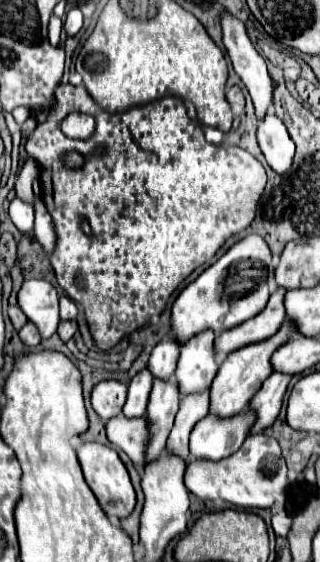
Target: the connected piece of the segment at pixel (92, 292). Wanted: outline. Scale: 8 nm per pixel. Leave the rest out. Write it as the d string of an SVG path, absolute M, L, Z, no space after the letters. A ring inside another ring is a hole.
M59 83L57 89L55 89L55 99L53 99L53 107L51 107L51 115L47 119L47 123L39 123L35 127L35 131L29 135L27 143L25 143L25 149L29 153L29 157L37 159L39 165L41 165L41 199L47 207L47 211L51 213L53 217L53 223L55 223L55 233L57 233L57 243L55 243L55 249L53 253L49 255L49 263L55 271L55 277L57 277L57 283L65 289L65 293L77 303L83 307L85 311L85 317L89 321L89 329L93 333L93 339L95 343L99 345L99 349L111 349L121 337L129 335L133 329L141 327L145 321L149 321L153 315L159 315L167 303L167 299L171 297L171 293L179 287L179 283L183 283L199 265L203 265L205 261L209 261L217 249L235 233L243 231L245 227L251 225L253 217L255 217L255 211L257 211L257 203L259 203L259 197L263 193L263 187L267 183L267 175L265 175L265 169L263 165L253 157L249 155L247 151L243 151L241 147L221 147L221 145L213 145L213 143L207 143L205 137L203 137L203 129L193 123L189 117L187 117L187 109L183 105L183 101L179 97L163 97L159 101L153 101L153 103L145 103L145 105L139 105L139 107L131 107L127 109L123 115L121 113L107 113L103 111L95 101L93 97L87 93L87 89L83 85L79 87L73 87L71 83ZM71 111L85 111L89 113L91 117L95 117L95 133L89 137L89 139L67 139L61 129L59 129L59 121L71 113ZM97 147L103 147L105 153L101 155L93 155ZM65 151L79 151L87 157L85 165L77 171L69 171L63 167L61 163L61 155ZM85 217L89 223L91 223L91 229L93 229L93 237L87 237L81 227L79 227L79 219Z

